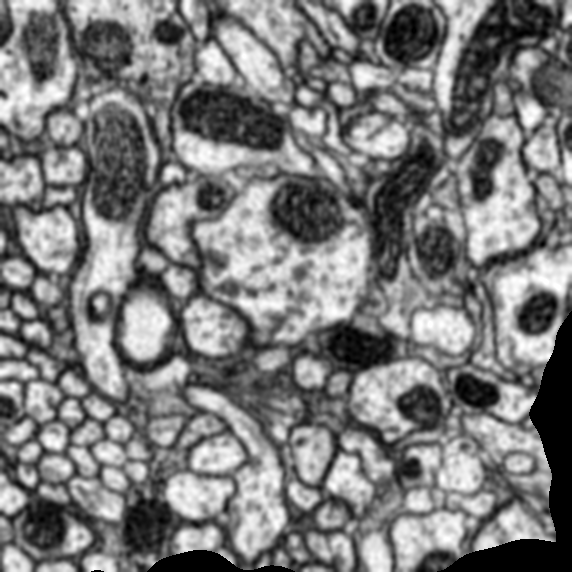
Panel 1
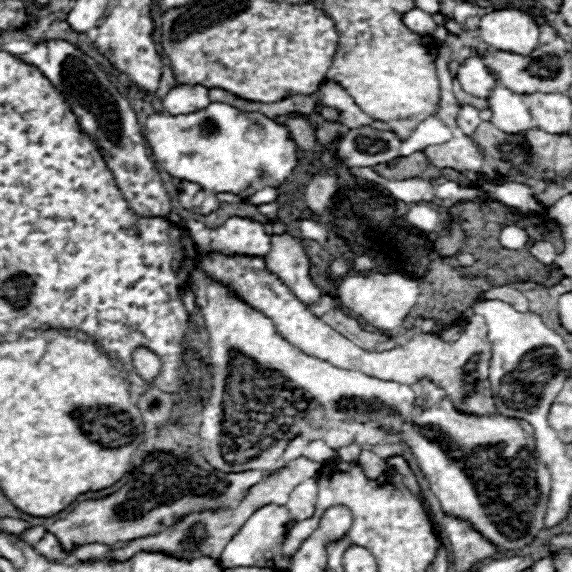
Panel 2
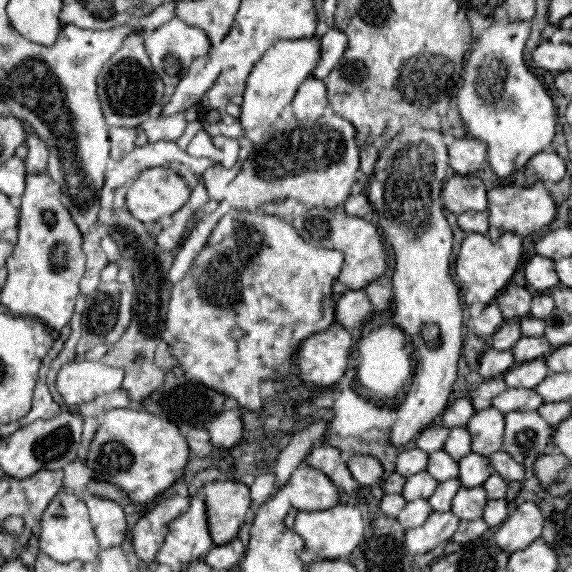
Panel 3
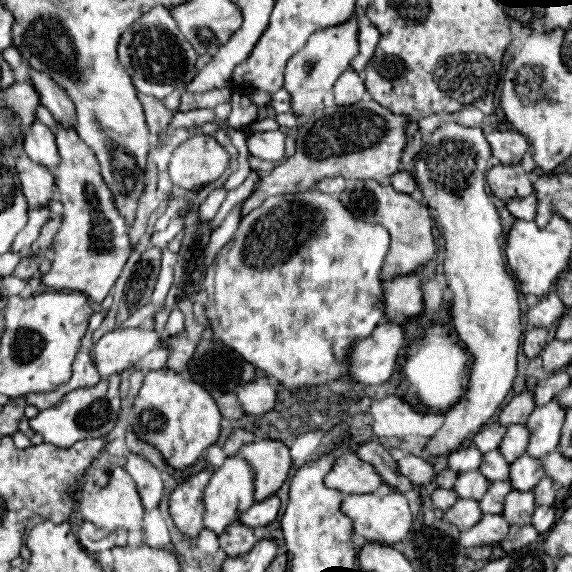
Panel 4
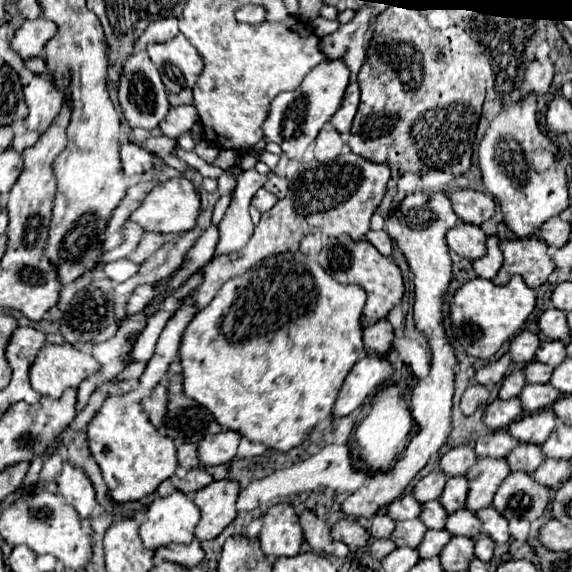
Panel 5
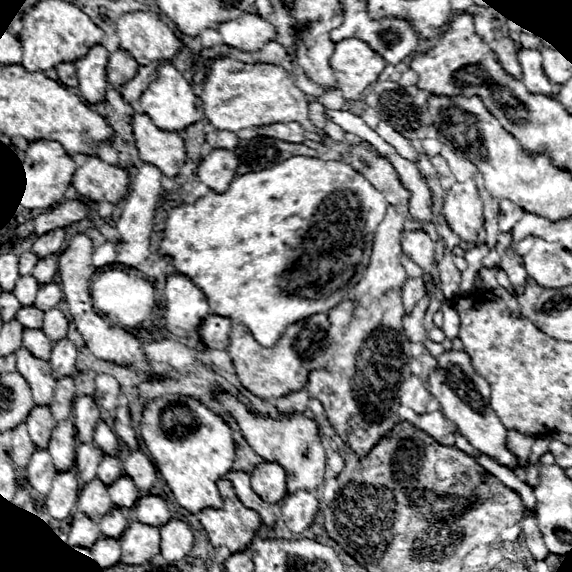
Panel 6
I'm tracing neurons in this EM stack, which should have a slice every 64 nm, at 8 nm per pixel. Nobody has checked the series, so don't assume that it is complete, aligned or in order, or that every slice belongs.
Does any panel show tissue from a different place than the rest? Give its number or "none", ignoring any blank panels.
2

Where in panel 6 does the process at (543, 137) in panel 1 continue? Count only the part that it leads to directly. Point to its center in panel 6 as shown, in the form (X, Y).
(558, 67)

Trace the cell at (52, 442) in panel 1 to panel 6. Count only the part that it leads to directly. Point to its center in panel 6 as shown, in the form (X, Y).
(9, 340)

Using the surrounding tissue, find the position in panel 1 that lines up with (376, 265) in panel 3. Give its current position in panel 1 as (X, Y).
(152, 234)

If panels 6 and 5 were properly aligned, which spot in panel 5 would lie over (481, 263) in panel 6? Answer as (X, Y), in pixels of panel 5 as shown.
(194, 161)

